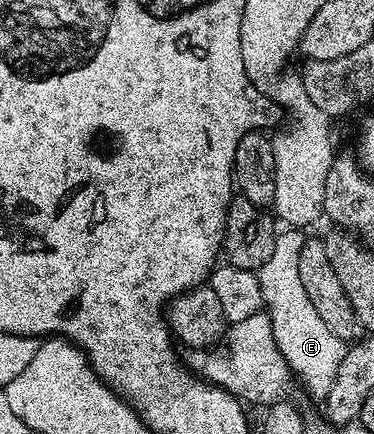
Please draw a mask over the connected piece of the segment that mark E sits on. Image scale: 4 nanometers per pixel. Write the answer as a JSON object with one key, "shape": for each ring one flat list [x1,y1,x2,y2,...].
{"shape":[[287,227,274,237,272,255,268,262,257,270,264,310,270,315,272,334,276,338,276,346,280,354,290,364,291,369,306,383,312,395,325,398,332,382,336,378,336,370,340,370,340,362,344,362,347,341,336,338,320,314,312,307,312,298,308,298,304,290,304,282,300,282,300,250,305,246,308,236,305,231]]}

